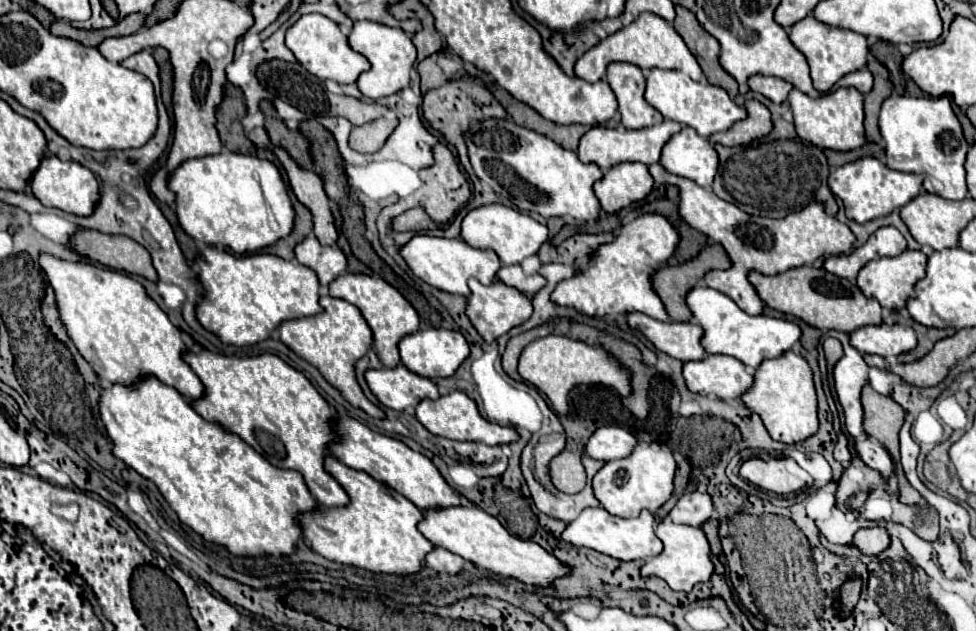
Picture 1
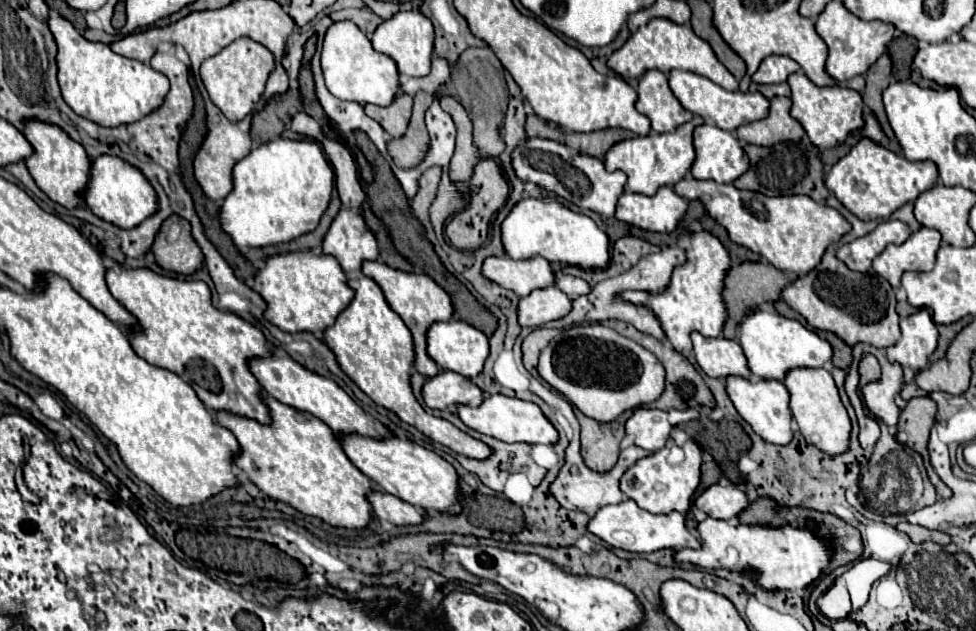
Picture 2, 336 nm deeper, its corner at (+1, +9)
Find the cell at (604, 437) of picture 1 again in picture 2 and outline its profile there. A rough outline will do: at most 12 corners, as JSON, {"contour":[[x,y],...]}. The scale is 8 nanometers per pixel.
{"contour":[[635,409],[625,435],[647,451],[665,445],[671,431],[667,413]]}

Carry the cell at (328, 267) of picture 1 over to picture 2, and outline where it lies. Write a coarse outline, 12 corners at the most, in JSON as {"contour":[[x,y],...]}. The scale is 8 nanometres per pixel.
{"contour":[[341,207],[323,239],[343,271],[379,259],[373,233]]}

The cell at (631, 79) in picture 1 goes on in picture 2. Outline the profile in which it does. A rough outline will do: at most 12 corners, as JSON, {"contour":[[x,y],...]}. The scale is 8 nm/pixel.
{"contour":[[645,71],[635,109],[669,133],[693,117],[671,93],[665,73]]}

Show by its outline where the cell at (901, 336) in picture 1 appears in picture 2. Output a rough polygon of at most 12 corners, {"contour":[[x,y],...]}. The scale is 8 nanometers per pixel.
{"contour":[[921,309],[901,319],[887,359],[923,369],[937,347],[937,325]]}

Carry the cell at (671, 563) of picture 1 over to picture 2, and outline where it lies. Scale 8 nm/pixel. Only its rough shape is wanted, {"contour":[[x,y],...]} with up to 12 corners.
{"contour":[[707,517],[701,547],[675,551],[703,569],[755,569],[765,589],[801,591],[831,545],[797,525]]}

